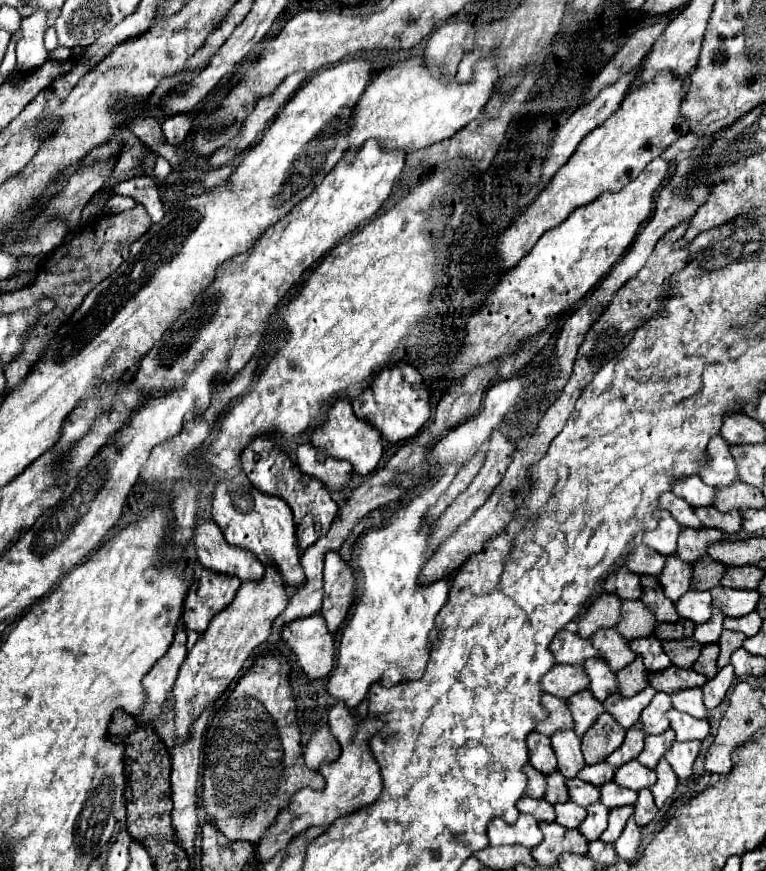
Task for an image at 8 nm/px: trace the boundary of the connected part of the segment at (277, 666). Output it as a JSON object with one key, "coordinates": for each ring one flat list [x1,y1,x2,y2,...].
{"coordinates":[[259,655,257,661,241,675,239,683,235,685,233,691,227,693,227,697,223,699,225,703,215,711,213,719,211,719,211,725,207,729,207,735,205,735,205,771,203,771,203,811,207,813,207,817,211,817,211,821,215,821,215,827,229,839,237,841,237,839,245,839,249,843,257,843,263,829,267,829,275,817,289,805,289,797,293,797,299,789,303,787,313,787,317,791,321,791,325,787,325,781,323,781,323,775,319,771,313,771,313,769,307,769,307,765,303,765,303,751,301,751,301,731,299,731,299,725,297,725,297,703,293,699,293,691,291,691,291,681,289,681,289,673,291,673,291,665,289,661,283,657,283,655]]}

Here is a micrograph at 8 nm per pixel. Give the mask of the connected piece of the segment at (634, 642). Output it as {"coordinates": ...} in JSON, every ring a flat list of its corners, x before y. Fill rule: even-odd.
{"coordinates":[[655,635,643,637,643,639,631,639,631,649,635,649,635,653,639,657,643,657,645,669,649,673,663,671,663,669,667,669,671,665,669,657,661,649,661,641]]}

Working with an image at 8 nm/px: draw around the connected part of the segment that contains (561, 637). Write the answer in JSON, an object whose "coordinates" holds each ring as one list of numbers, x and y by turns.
{"coordinates":[[561,629,549,649,553,651,555,663,569,663,569,665,581,665,585,659,591,657,599,657,599,651,593,647,593,643,589,639,579,637,577,633,571,633,567,629]]}

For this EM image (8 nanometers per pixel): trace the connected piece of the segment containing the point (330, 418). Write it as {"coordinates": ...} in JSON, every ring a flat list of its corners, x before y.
{"coordinates":[[337,399,333,403,333,407,327,413,327,419,323,421,323,425,319,429,313,431,311,435,311,443,325,451,327,455,335,457,335,459,345,459,353,465,357,475,369,475,375,471,381,455,383,455,383,439,381,433,377,429,371,429,371,425,367,425,367,421,357,421,351,403,347,399]]}

